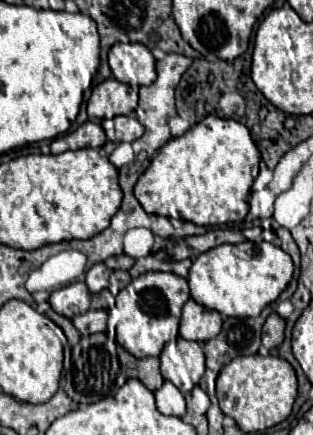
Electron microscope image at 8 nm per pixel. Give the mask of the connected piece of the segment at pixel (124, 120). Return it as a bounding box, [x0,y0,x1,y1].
[101,116,143,143]

